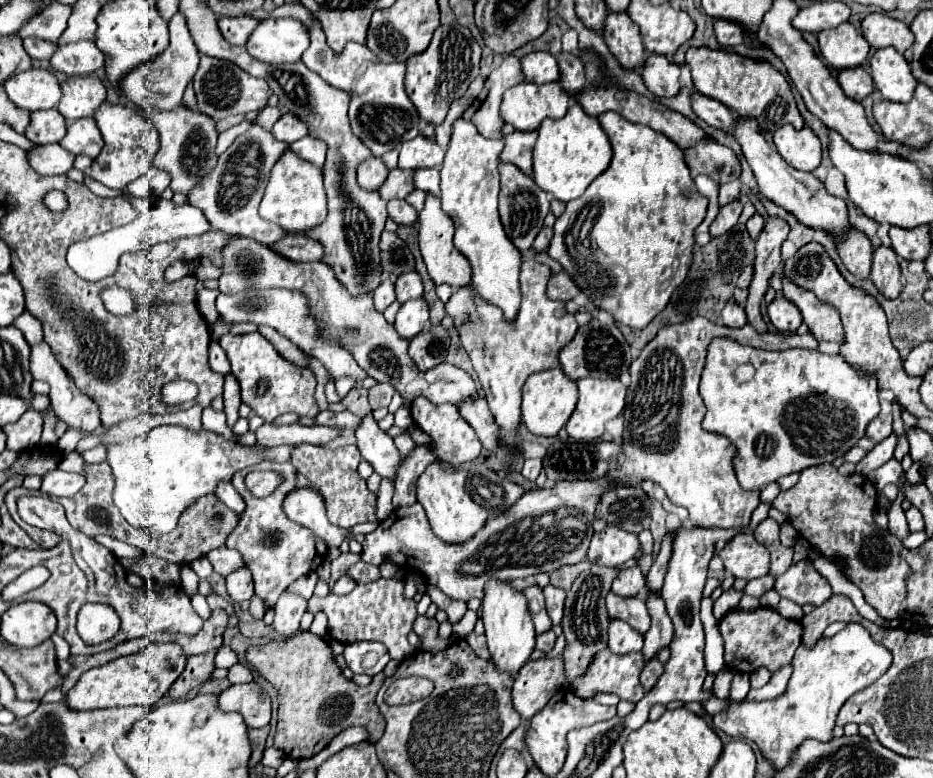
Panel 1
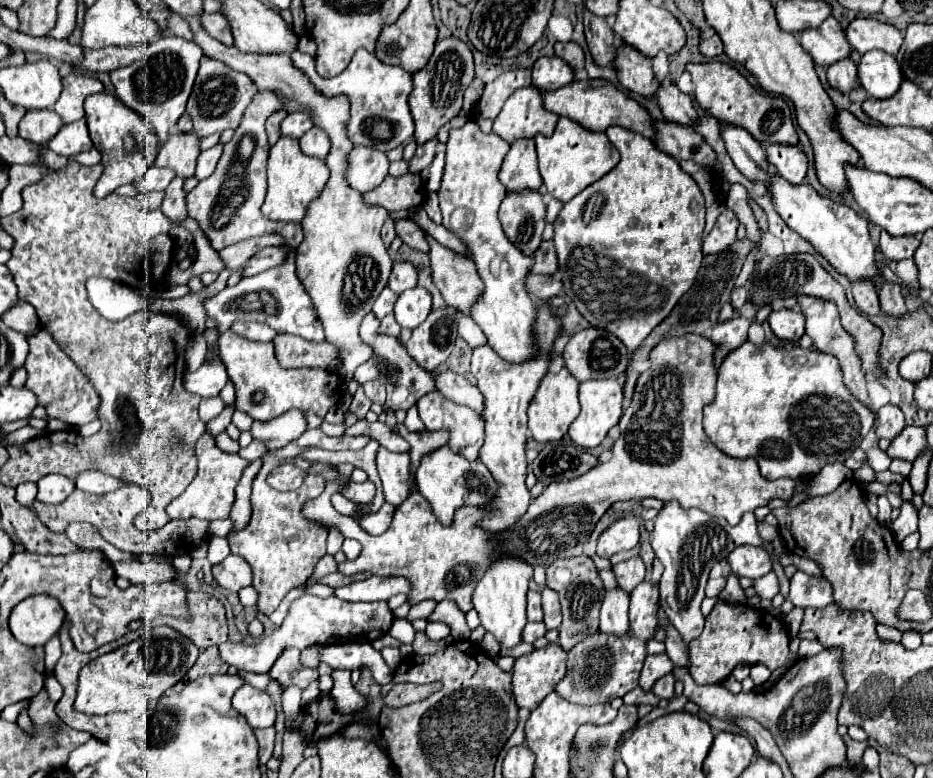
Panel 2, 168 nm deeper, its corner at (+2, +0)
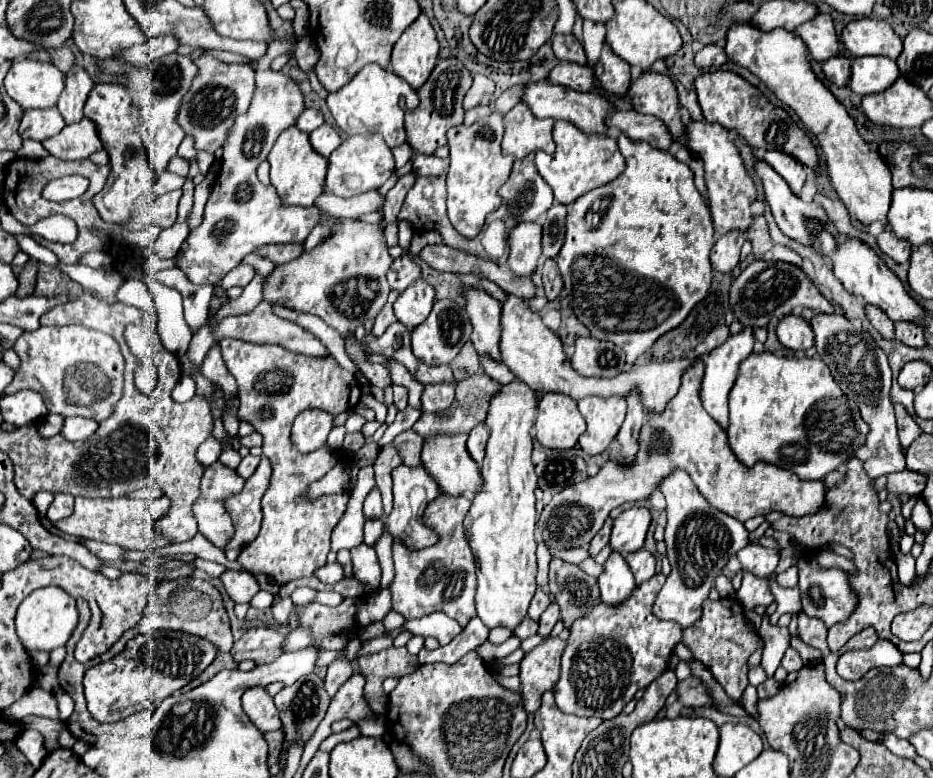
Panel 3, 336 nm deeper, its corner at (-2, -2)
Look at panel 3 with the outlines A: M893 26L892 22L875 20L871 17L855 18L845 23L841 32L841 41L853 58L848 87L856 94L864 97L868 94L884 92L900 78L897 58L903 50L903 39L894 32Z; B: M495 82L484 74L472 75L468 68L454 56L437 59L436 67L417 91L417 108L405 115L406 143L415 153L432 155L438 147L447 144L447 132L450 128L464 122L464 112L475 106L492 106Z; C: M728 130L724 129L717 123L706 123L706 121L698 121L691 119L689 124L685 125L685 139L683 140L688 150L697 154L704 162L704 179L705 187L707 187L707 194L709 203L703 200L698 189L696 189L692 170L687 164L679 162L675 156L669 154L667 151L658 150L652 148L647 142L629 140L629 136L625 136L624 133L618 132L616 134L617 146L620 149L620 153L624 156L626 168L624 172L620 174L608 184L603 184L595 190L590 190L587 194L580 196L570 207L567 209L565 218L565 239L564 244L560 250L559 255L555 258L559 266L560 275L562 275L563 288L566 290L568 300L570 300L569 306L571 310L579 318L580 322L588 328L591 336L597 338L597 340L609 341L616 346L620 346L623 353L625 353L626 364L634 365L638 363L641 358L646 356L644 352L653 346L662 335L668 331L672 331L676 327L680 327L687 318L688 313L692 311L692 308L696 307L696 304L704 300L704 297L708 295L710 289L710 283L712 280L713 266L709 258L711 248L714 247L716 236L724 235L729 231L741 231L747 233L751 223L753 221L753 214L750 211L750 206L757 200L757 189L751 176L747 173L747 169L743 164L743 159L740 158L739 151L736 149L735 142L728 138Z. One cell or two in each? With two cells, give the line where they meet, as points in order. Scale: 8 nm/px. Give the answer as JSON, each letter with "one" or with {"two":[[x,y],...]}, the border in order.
{"A":{"two":[[853,58],[855,56],[879,54],[896,61]]},"B":{"two":[[473,75],[472,83],[462,101],[462,107],[465,110]]},"C":{"two":[[709,203],[708,210],[711,214],[712,227],[716,235]]}}

